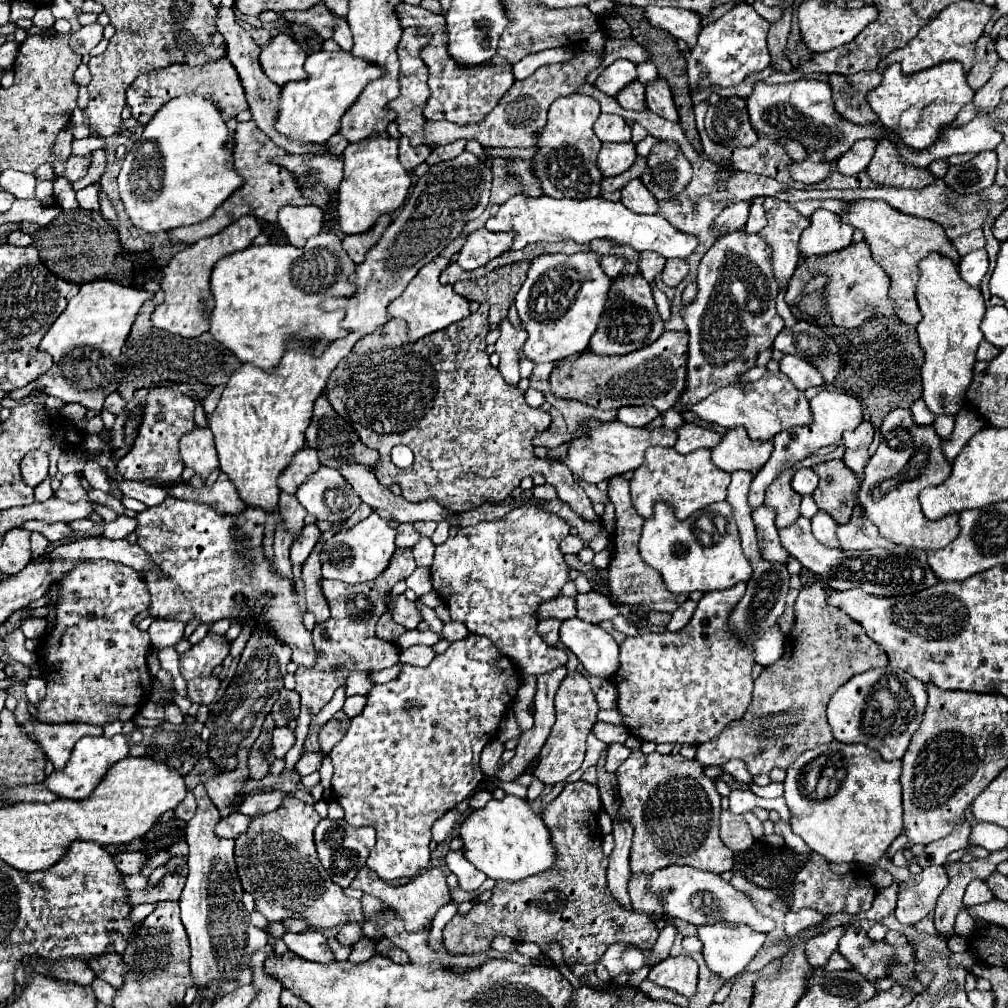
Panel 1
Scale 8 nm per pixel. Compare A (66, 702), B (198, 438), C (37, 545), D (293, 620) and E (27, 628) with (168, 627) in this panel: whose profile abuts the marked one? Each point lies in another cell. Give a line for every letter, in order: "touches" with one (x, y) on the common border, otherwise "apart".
A: touches (149, 638)
B: apart
C: apart
D: touches (171, 618)
E: apart

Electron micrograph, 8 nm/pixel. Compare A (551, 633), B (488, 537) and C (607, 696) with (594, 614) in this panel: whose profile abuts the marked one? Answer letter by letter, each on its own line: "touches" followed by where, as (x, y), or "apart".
A: apart
B: touches (562, 586)
C: apart

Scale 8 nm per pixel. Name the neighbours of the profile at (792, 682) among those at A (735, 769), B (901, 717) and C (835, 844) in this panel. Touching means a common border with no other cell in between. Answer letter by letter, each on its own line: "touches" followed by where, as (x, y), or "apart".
A: touches (742, 761)
B: touches (836, 691)
C: touches (807, 749)

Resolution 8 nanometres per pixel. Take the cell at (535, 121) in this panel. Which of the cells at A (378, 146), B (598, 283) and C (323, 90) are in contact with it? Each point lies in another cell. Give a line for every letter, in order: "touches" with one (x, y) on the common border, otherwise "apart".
A: apart
B: apart
C: apart

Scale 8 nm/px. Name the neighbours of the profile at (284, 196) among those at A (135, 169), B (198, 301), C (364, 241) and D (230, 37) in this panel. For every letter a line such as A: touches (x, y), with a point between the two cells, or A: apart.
A: touches (221, 203)
B: touches (224, 228)
C: apart
D: touches (268, 136)

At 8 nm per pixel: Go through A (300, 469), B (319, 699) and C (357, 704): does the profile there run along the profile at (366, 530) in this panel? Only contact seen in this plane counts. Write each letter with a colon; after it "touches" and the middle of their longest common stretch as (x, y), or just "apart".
A: apart
B: touches (362, 581)
C: apart

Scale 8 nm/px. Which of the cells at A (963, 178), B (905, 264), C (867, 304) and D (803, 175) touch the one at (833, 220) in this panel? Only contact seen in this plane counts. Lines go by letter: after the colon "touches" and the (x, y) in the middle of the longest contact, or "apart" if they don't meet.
A: apart
B: touches (846, 222)
C: touches (826, 255)
D: apart

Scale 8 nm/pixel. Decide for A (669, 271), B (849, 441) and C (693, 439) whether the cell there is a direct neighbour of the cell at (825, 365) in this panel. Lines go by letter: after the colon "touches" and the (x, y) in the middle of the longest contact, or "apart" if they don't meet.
A: apart
B: apart
C: apart

